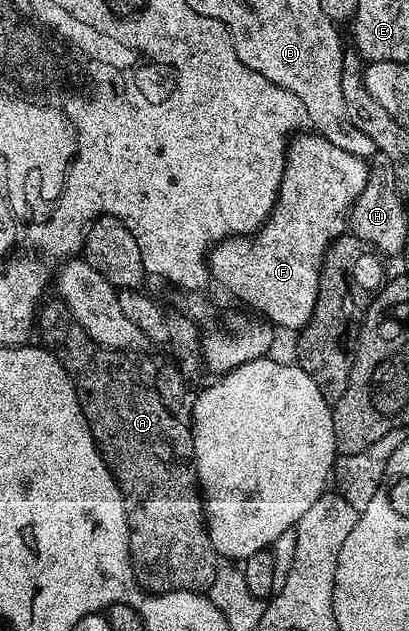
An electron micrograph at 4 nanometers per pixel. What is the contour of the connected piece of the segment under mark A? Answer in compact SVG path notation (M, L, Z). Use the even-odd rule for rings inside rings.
M52 299L45 306L40 306L39 312L35 318L36 336L41 336L40 344L49 352L55 355L55 359L59 359L59 363L63 363L63 367L67 371L67 375L73 380L73 386L77 392L77 398L81 404L81 416L89 420L89 429L93 432L93 438L97 444L97 449L101 453L101 458L107 463L107 467L111 471L111 475L117 480L117 486L121 488L121 498L125 501L125 510L127 511L127 523L129 524L129 554L133 560L133 573L137 577L137 583L142 589L150 594L170 593L171 591L187 591L188 593L205 593L215 582L217 570L219 568L219 558L215 547L209 538L209 528L205 526L205 506L203 504L203 493L199 488L197 479L197 466L193 456L193 430L188 424L181 422L182 418L167 411L167 407L163 407L163 399L159 399L159 391L155 391L155 365L149 362L145 355L137 351L126 351L123 349L108 349L99 343L95 343L95 339L91 339L91 335L87 335L87 331L83 331L83 327L79 327L79 323L71 315L71 311L60 299Z

